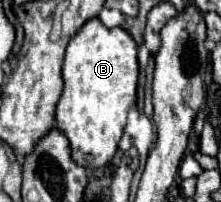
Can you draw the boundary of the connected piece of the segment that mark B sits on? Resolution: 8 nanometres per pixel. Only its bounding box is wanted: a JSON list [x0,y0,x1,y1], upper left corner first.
[55,17,137,167]

